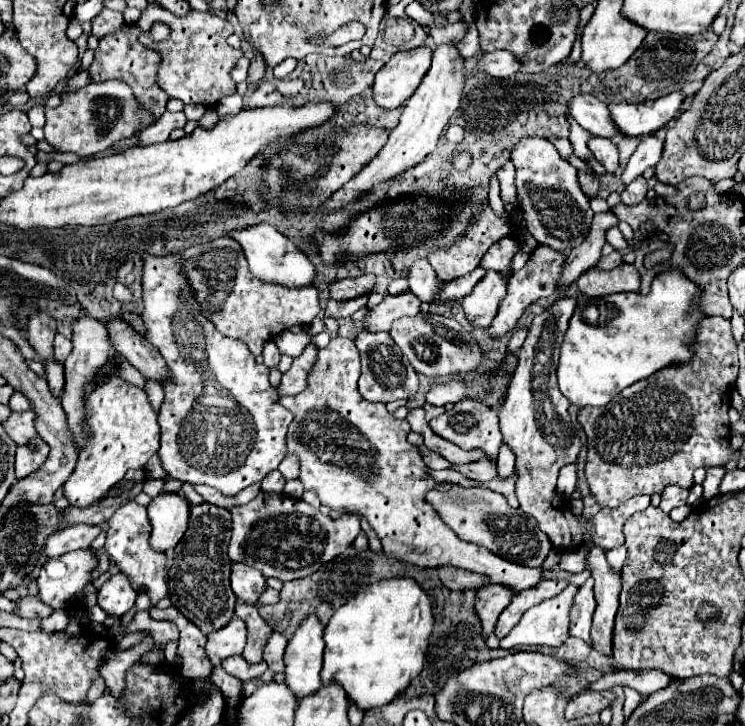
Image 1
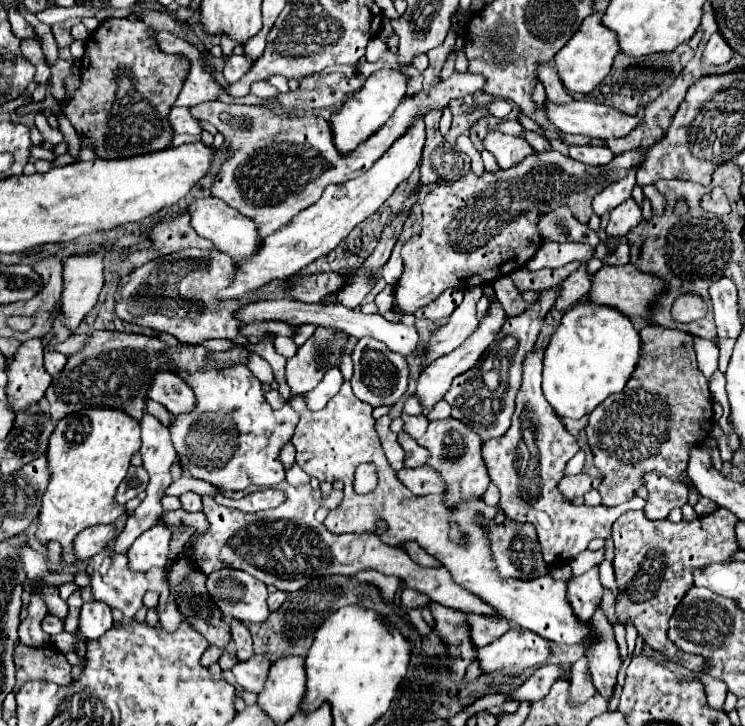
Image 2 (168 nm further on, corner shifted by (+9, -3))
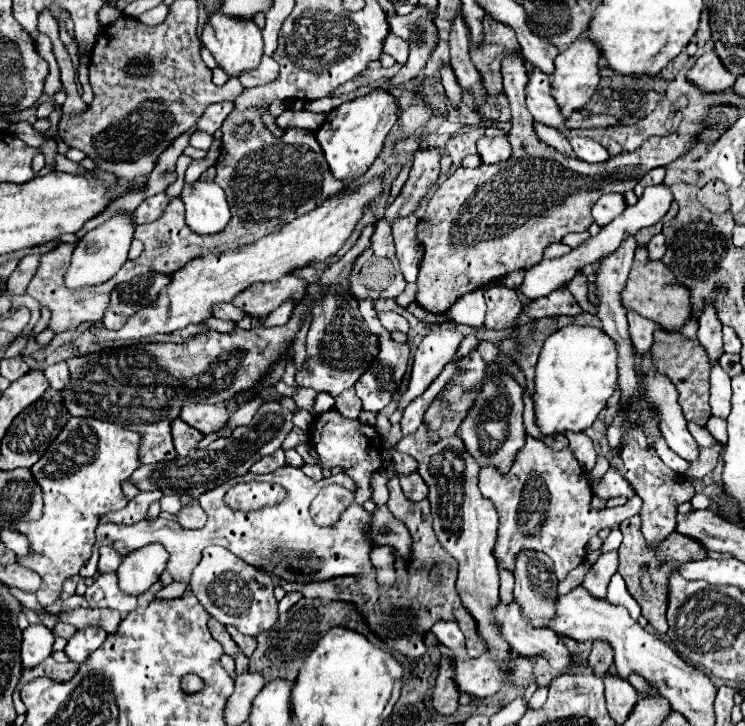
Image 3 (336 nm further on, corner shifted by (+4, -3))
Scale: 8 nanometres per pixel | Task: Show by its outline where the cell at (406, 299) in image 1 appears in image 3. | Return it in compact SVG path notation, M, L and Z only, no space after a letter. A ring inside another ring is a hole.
M521 54L505 56L501 62L503 92L509 98L511 106L511 130L507 136L513 148L511 158L499 164L479 166L473 170L457 168L457 172L437 188L437 192L427 204L425 218L419 226L419 240L423 242L425 254L417 276L417 304L423 306L427 312L443 314L461 296L483 288L493 278L503 278L513 270L527 270L535 266L543 258L543 250L549 244L561 242L563 236L569 232L585 232L593 224L591 208L603 194L623 194L627 190L633 190L637 180L641 180L649 170L669 166L679 156L687 154L697 142L699 134L671 134L645 140L635 152L623 152L601 164L585 164L579 158L565 158L555 148L537 140L537 134L533 130L533 116L527 112L523 96L523 86L527 84L527 70L523 62L525 60Z

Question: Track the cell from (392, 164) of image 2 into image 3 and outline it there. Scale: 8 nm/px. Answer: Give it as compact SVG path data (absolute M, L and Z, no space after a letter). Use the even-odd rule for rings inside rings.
M381 178L371 180L369 184L361 186L357 192L351 196L341 196L341 198L329 198L323 202L319 208L291 220L285 224L281 230L263 236L255 240L253 244L241 246L241 248L231 248L221 254L207 254L203 258L195 258L177 272L173 272L171 282L161 288L157 300L147 304L143 310L135 312L123 328L107 330L105 326L95 330L95 336L99 342L103 340L139 340L155 334L171 334L175 330L185 328L187 324L199 324L211 314L207 308L211 304L219 302L231 302L239 290L247 288L247 284L255 282L271 282L279 280L281 276L289 274L295 268L313 264L313 262L323 262L337 254L337 250L343 246L343 242L349 238L353 232L353 226L359 222L363 208L373 202L375 196L381 194Z

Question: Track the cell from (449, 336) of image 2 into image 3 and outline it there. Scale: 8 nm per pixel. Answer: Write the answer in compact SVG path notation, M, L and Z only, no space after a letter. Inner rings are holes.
M433 330L431 334L427 334L423 338L423 342L419 344L419 348L415 352L411 380L399 400L399 410L407 408L411 400L421 396L429 388L431 380L435 380L441 374L443 366L457 352L461 340L463 340L463 336L457 332L451 332L451 330L441 330L441 332Z

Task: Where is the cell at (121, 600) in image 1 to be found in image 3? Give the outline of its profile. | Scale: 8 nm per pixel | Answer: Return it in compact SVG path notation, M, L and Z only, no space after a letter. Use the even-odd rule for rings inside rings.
M87 626L87 628L75 632L75 636L67 642L67 646L65 646L63 652L67 654L67 658L69 658L71 662L83 664L85 658L87 658L93 650L97 650L97 648L103 644L105 638L107 638L107 634L105 634L101 628Z

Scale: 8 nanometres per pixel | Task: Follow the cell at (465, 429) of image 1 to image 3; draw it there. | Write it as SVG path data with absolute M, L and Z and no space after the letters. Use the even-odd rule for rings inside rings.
M419 426L419 432L415 436L407 436L403 440L399 440L395 444L397 452L409 454L417 460L417 472L423 476L425 484L429 486L429 502L431 502L431 514L433 514L433 530L441 542L441 546L459 560L459 578L457 578L457 592L459 598L463 602L463 606L471 612L473 620L477 622L477 632L483 638L487 650L491 652L491 656L495 656L497 666L505 672L507 670L507 662L509 662L509 654L511 654L511 646L509 642L501 636L499 628L499 620L495 616L495 608L499 604L499 572L497 572L497 564L493 558L493 544L495 544L495 532L499 526L499 518L495 508L491 508L489 500L483 500L479 488L477 488L477 474L479 474L479 464L475 464L475 460L471 460L471 456L467 456L467 450L463 448L463 440L459 436L453 436L451 440L439 440L439 444L427 444L427 428Z

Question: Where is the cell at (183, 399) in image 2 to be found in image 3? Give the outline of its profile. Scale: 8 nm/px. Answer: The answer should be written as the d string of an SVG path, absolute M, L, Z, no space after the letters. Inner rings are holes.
M193 404L193 406L183 408L181 418L183 418L183 422L187 422L189 426L197 428L203 434L217 434L217 432L225 430L225 426L229 422L229 412L223 404L221 406Z

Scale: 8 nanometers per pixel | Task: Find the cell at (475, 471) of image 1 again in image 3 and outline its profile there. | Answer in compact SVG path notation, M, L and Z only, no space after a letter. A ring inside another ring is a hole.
M417 472L399 476L399 480L401 480L401 488L403 488L403 494L407 496L407 500L419 502L419 500L427 498L427 486L423 484L423 478Z

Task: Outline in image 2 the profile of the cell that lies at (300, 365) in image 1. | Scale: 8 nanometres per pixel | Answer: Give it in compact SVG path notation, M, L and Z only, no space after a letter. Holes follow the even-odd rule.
M318 326L286 364L286 382L292 394L306 394L316 388L330 366L338 366L348 336L336 328Z

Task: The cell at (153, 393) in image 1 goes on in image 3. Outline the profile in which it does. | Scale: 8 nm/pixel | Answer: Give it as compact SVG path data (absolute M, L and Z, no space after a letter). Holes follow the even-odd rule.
M101 546L99 548L99 574L105 574L105 572L115 572L121 564L123 556L119 556L111 546Z

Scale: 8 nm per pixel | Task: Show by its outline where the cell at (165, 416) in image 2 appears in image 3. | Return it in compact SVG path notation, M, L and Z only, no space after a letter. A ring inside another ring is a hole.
M175 420L175 424L171 426L173 432L173 442L175 442L175 450L179 456L187 456L191 450L197 448L197 444L205 438L199 430L191 428L189 424L183 424L183 420Z

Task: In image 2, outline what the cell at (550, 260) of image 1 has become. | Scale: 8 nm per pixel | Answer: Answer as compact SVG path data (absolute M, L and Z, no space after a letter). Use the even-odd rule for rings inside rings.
M494 300L494 302L488 306L488 310L486 310L484 318L480 320L478 328L470 334L470 338L464 340L454 352L450 352L450 354L446 354L446 356L440 356L438 360L434 360L434 362L420 374L420 378L418 378L418 388L416 388L416 396L418 396L418 398L422 400L422 404L424 404L424 414L428 414L430 408L448 392L450 382L452 382L454 376L458 376L458 374L470 370L470 368L478 362L478 358L482 356L482 352L484 352L484 350L492 344L492 340L498 336L498 330L504 326L504 322L506 322L506 312L504 312L502 304L500 304L498 300Z

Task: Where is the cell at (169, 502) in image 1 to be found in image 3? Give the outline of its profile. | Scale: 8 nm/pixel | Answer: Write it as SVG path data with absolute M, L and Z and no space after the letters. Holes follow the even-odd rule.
M159 544L139 548L121 560L117 568L119 590L129 596L141 596L155 584L167 566L167 552Z

